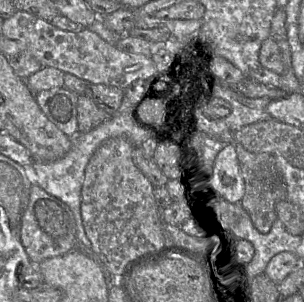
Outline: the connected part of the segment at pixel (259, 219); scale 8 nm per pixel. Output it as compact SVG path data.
M235 144L235 151L245 186L240 205L249 215L256 230L262 234L267 234L277 219L276 204L281 200L286 200L286 184L280 176L272 155L268 153L252 153L239 144Z

